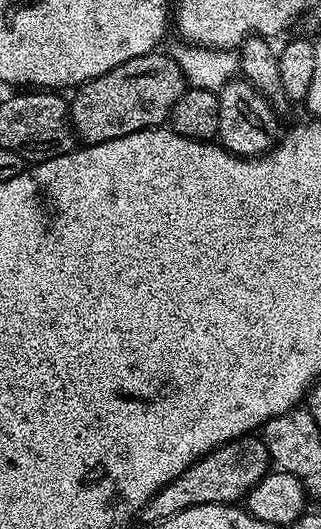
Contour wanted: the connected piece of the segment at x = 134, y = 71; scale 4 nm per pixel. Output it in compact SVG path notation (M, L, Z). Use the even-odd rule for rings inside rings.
M160 52L126 59L126 63L106 71L106 75L98 75L71 94L72 132L79 140L81 137L84 145L106 143L122 135L134 135L134 131L155 129L171 118L174 103L183 95L186 82L175 59L167 52Z

